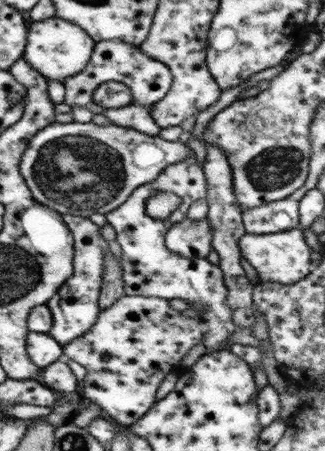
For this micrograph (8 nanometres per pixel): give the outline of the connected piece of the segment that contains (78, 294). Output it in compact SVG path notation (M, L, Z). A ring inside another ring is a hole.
M62 214L62 219L73 235L74 271L46 304L52 314L52 326L48 335L61 346L65 346L78 337L83 337L83 334L91 330L97 321L100 314L98 300L102 283L102 266L105 251L109 248L108 241L100 235L100 226L89 217Z

